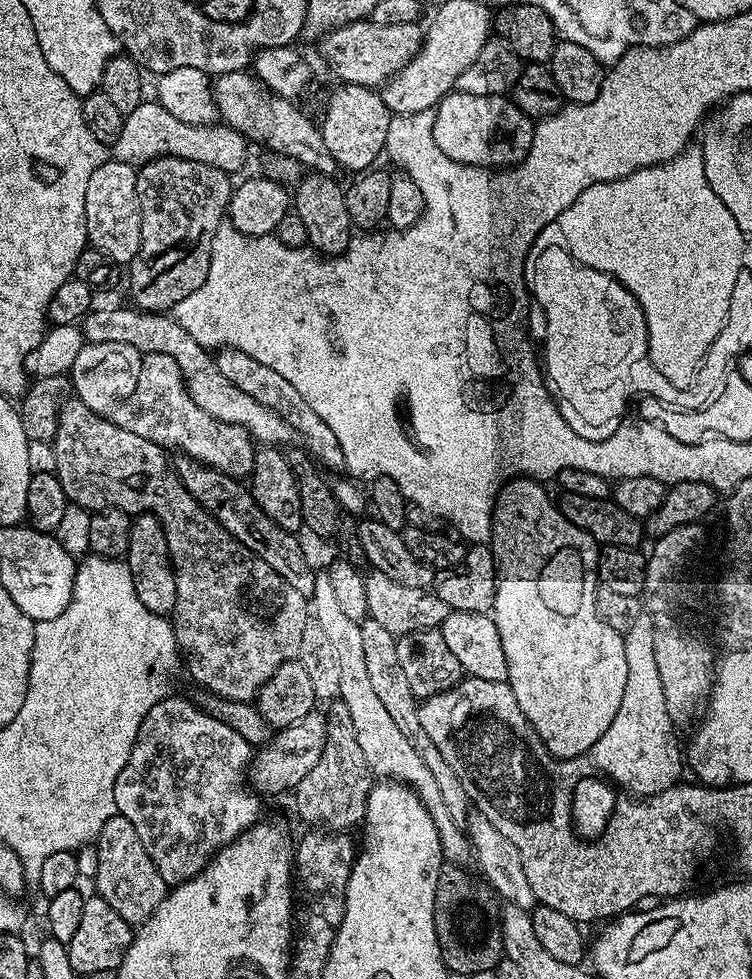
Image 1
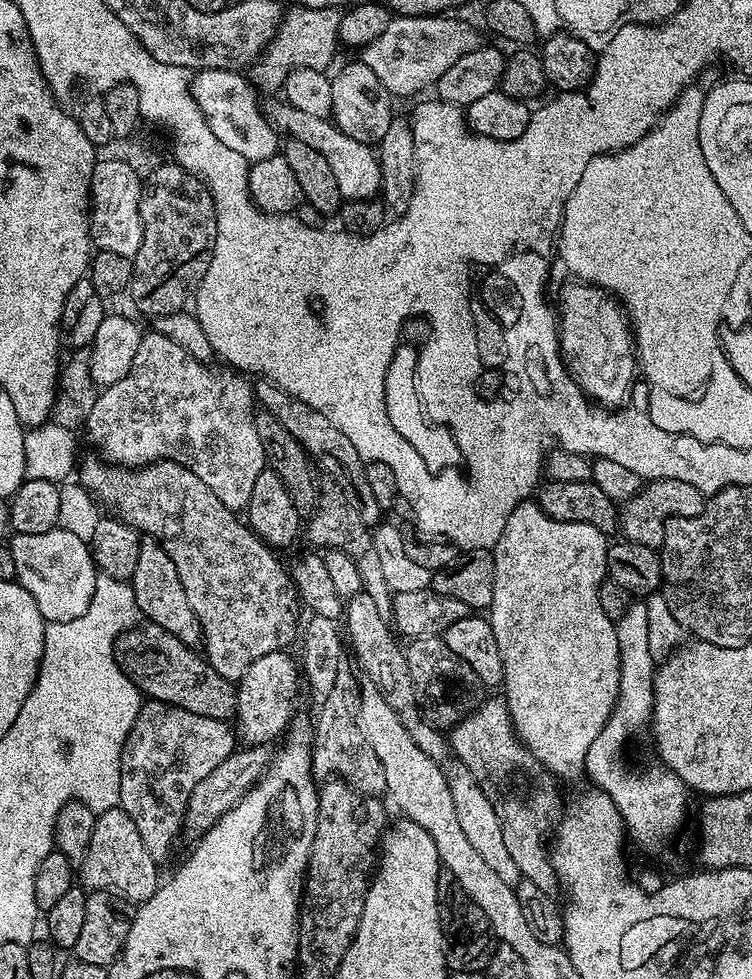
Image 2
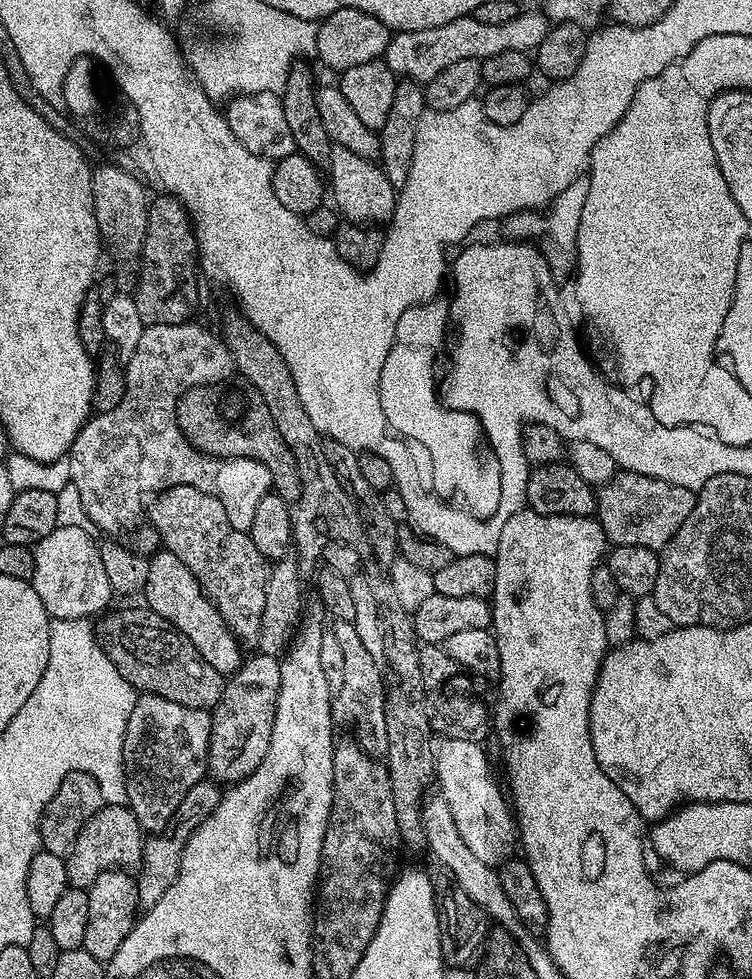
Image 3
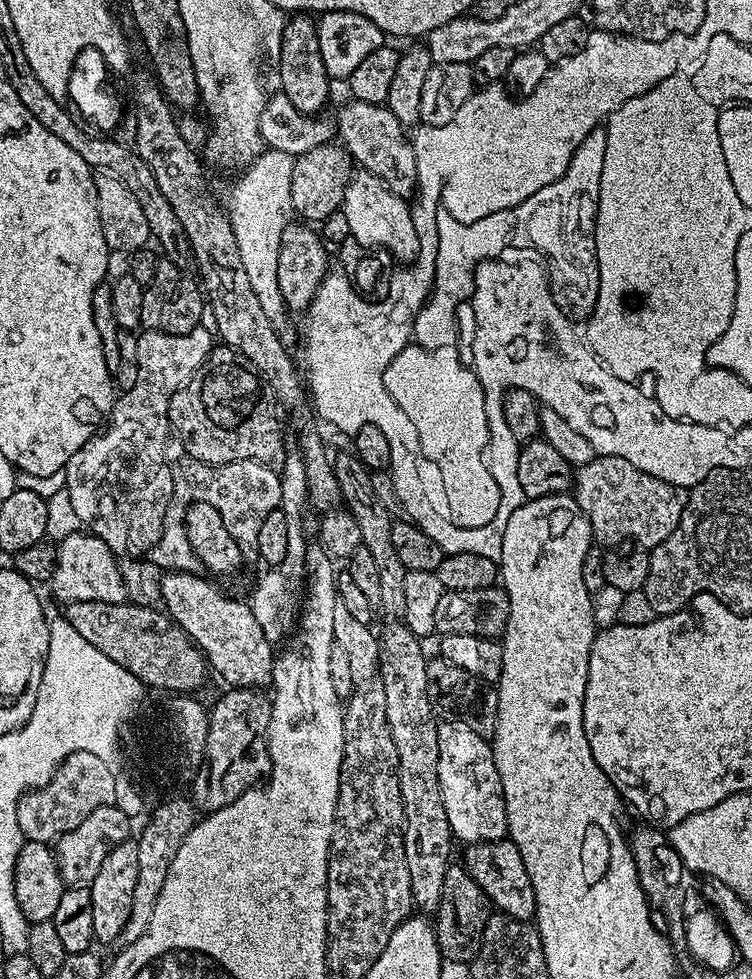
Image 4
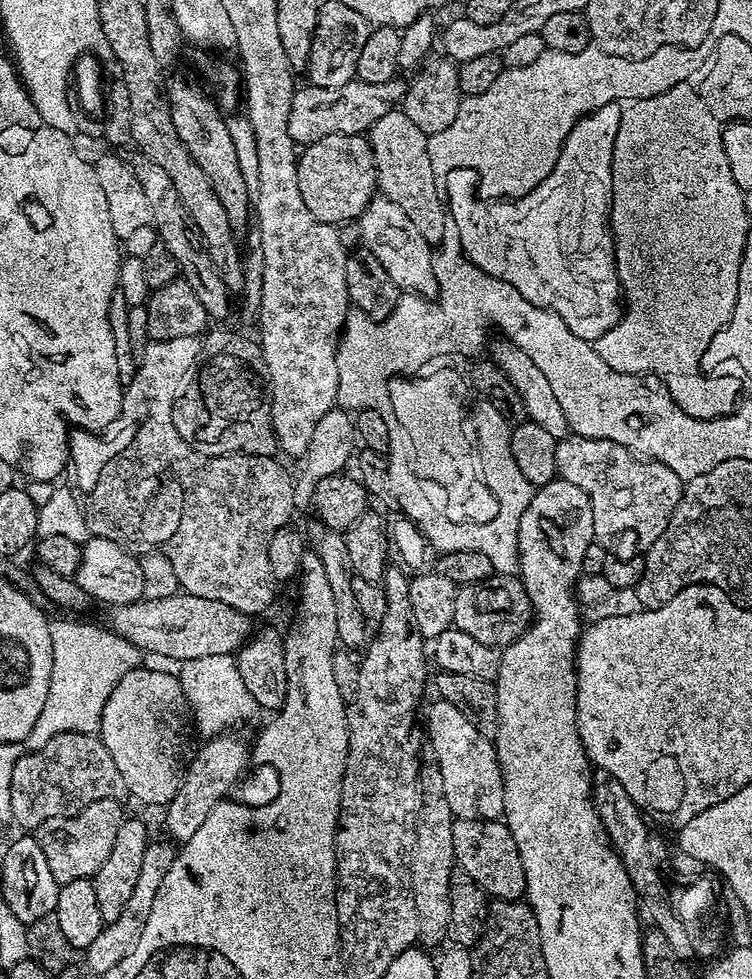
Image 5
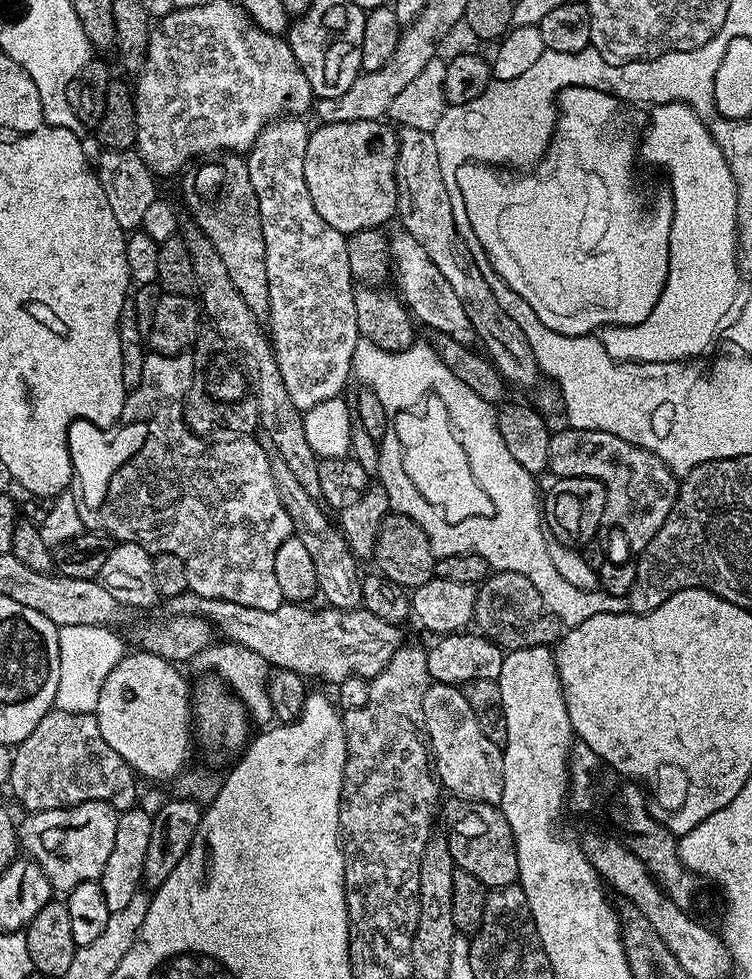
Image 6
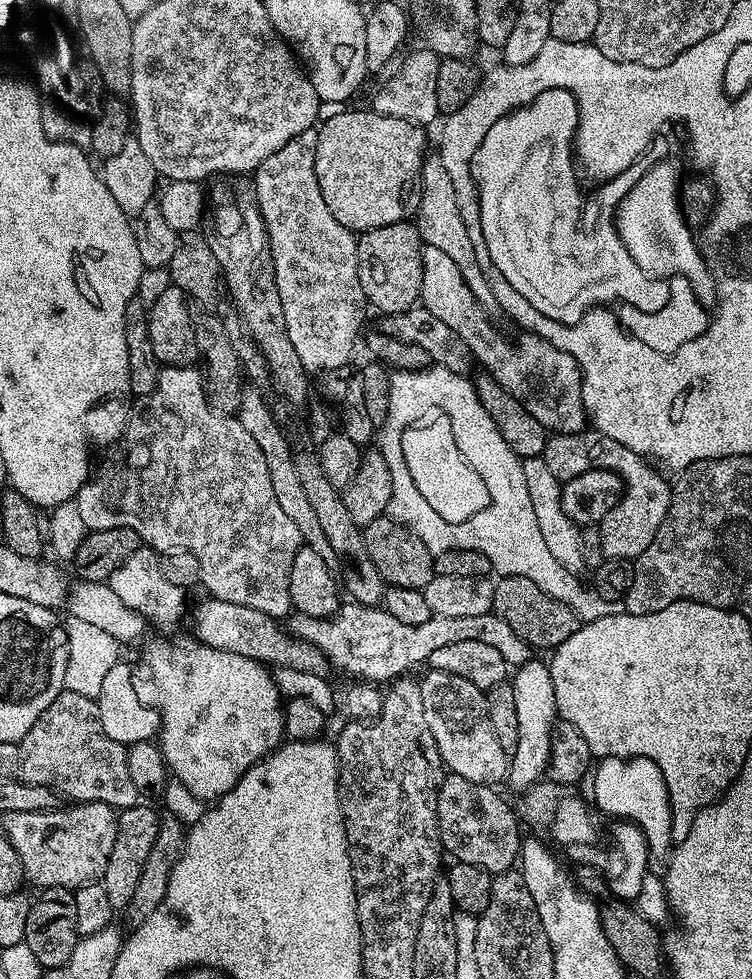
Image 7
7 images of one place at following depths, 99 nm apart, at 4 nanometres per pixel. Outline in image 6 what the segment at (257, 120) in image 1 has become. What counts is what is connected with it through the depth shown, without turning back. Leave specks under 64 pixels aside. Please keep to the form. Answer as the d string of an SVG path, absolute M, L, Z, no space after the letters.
M397 230L388 240L388 252L391 256L391 267L394 269L394 280L396 278L397 282L400 283L400 288L398 287L399 295L408 305L408 311L412 313L413 317L419 323L421 320L426 327L433 328L433 333L449 336L458 342L471 345L477 339L477 335L472 328L470 318L466 318L466 310L462 306L458 294L454 294L454 286L450 286L450 282L446 282L442 270L438 270L438 266L434 266L434 262L430 258L430 254L426 254L426 250L422 250L418 238L414 238L403 230Z

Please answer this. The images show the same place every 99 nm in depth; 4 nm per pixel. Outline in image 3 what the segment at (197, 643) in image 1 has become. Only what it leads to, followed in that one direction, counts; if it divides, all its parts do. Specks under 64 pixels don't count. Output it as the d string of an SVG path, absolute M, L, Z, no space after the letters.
M185 484L165 488L151 501L150 523L163 547L186 562L190 574L194 574L237 640L255 645L266 605L270 562L258 554L258 546L254 546L247 531L232 523L220 497Z

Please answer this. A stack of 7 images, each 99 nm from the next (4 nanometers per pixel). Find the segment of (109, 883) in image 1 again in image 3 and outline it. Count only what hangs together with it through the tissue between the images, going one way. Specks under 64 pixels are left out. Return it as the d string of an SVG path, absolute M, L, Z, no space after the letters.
M110 804L100 808L98 814L94 814L94 818L86 822L86 826L82 826L66 858L69 885L86 890L92 885L94 878L98 878L98 874L106 870L135 869L142 858L145 839L146 833L131 808L123 804Z

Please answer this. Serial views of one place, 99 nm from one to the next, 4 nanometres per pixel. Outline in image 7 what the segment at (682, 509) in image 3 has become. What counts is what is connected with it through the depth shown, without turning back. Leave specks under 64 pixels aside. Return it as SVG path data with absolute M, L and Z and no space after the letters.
M585 430L549 435L543 458L546 466L550 466L550 474L562 482L578 474L586 474L586 470L610 470L621 476L624 480L624 495L598 526L604 557L611 560L634 560L646 550L670 510L672 484L664 481L645 457L630 450L630 446L622 446L622 442L614 442L614 438L606 438L606 434Z

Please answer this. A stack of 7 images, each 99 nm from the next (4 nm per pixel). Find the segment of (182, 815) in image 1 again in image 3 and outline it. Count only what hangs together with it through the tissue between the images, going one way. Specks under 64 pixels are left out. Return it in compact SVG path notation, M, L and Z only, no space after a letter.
M153 692L137 695L124 735L124 781L127 807L132 809L145 833L155 834L164 829L174 810L178 810L182 798L186 798L190 786L205 779L211 729L212 718L209 709L181 706L179 702L170 702L170 698L162 698Z

